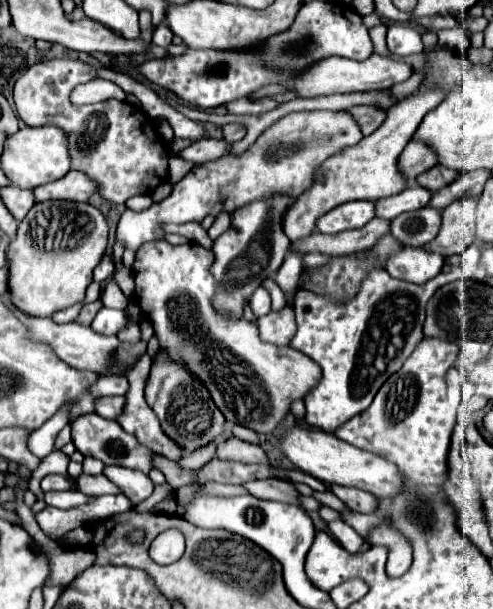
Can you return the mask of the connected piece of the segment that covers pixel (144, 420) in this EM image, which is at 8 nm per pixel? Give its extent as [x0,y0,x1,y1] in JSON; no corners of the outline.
[117,354,183,460]

